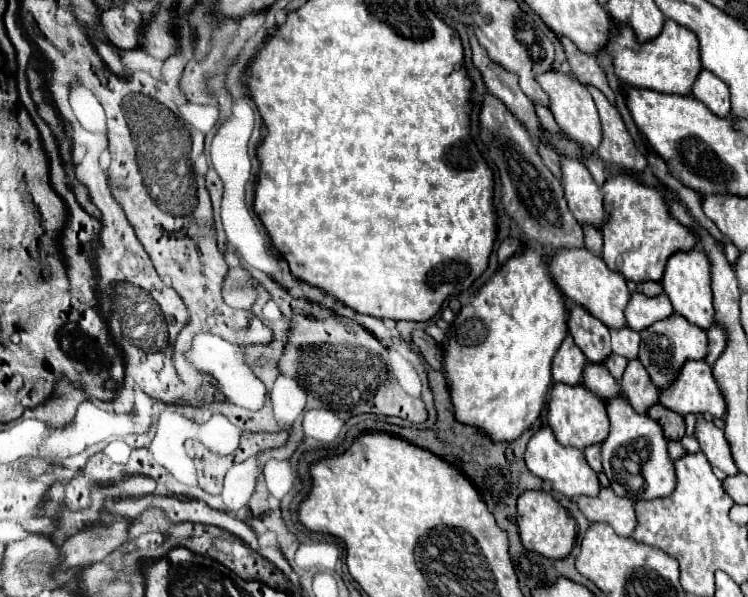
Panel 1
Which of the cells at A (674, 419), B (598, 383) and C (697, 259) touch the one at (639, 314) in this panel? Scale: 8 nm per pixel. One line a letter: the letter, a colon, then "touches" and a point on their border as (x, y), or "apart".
A: apart
B: apart
C: touches (670, 301)

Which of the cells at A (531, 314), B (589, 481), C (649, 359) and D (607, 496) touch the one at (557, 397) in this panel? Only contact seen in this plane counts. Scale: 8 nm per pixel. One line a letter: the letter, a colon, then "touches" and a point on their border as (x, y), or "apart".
A: touches (547, 400)
B: touches (559, 442)
C: apart
D: apart

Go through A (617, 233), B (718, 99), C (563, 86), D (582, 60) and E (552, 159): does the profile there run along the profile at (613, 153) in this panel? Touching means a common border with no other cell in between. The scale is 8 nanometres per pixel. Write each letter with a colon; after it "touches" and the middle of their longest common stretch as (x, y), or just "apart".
A: touches (618, 172)
B: apart
C: touches (597, 113)
D: touches (601, 91)
E: apart

